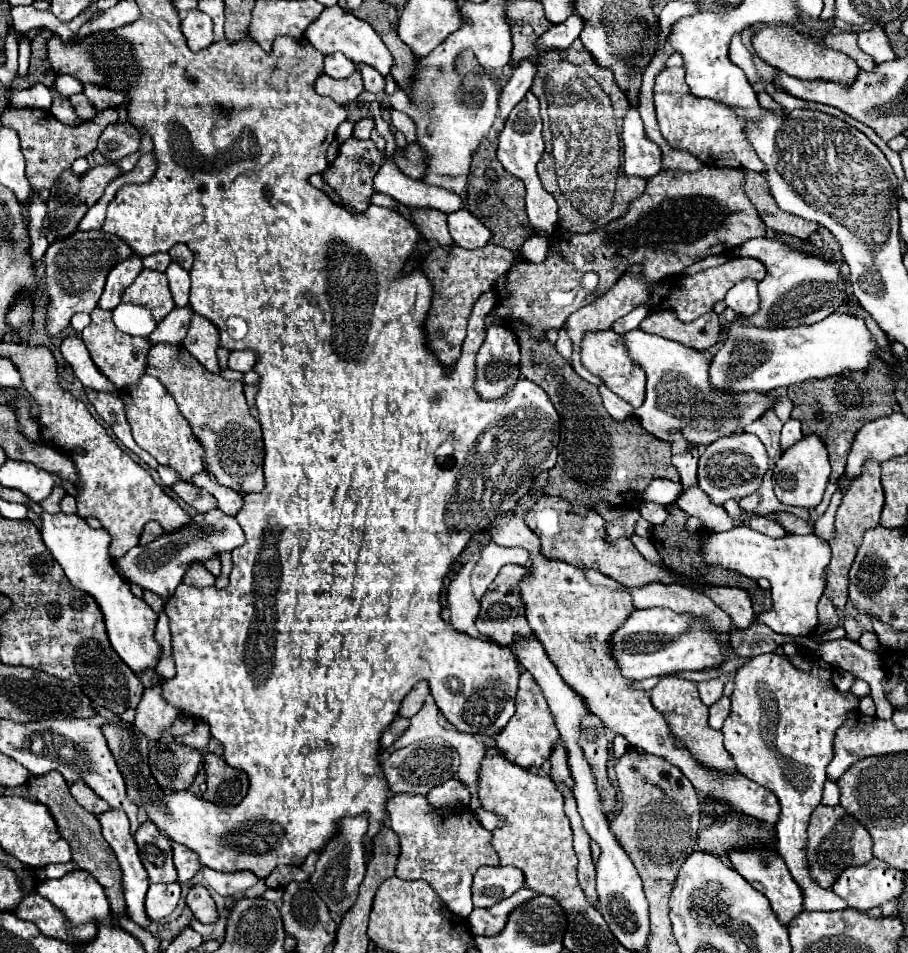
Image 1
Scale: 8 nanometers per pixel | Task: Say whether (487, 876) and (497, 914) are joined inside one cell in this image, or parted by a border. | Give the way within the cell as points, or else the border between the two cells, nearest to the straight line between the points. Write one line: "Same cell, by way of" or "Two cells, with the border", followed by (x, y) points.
Two cells, with the border (473, 908), (491, 907), (500, 901), (509, 899), (525, 886)

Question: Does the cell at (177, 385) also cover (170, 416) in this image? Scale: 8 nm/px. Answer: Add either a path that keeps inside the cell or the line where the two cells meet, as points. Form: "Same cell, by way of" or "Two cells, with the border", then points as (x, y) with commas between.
Two cells, with the border (147, 374), (156, 377), (167, 389), (167, 392), (174, 397), (180, 413), (186, 418), (189, 426), (192, 426), (192, 431), (200, 443)

